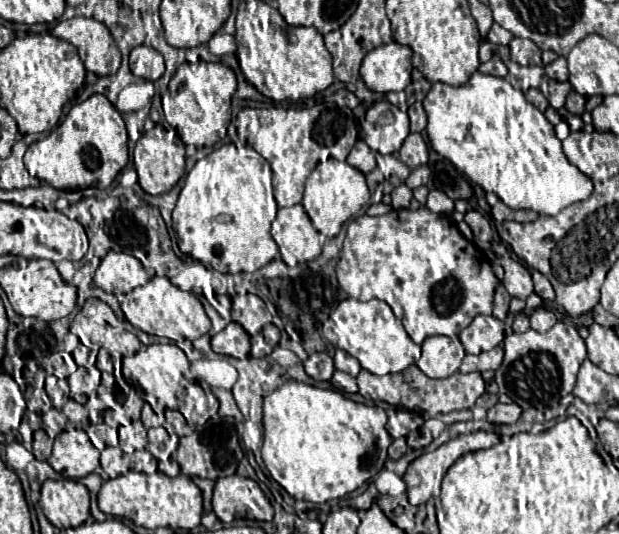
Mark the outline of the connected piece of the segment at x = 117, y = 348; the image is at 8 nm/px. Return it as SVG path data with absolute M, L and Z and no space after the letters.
M87 299L87 301L85 301L85 305L83 305L83 307L81 307L81 311L79 311L79 313L77 313L77 315L75 315L73 321L71 321L71 324L70 324L70 327L69 327L70 332L77 335L77 337L79 337L80 343L82 345L86 346L88 348L88 351L90 352L89 353L89 358L87 360L87 365L85 366L85 368L88 368L92 365L95 365L96 358L97 358L97 353L103 347L105 347L105 349L109 352L109 354L112 358L112 362L114 362L117 359L122 360L122 369L123 369L123 359L125 357L131 357L131 356L135 355L135 353L137 353L137 351L139 351L139 349L141 349L142 343L139 341L139 339L137 338L136 335L134 335L131 332L129 333L129 331L125 331L124 321L117 321L117 315L115 316L115 313L113 311L111 311L111 307L113 307L113 305L109 305L109 303L105 304L105 303L103 303L103 301L99 301L99 299Z

